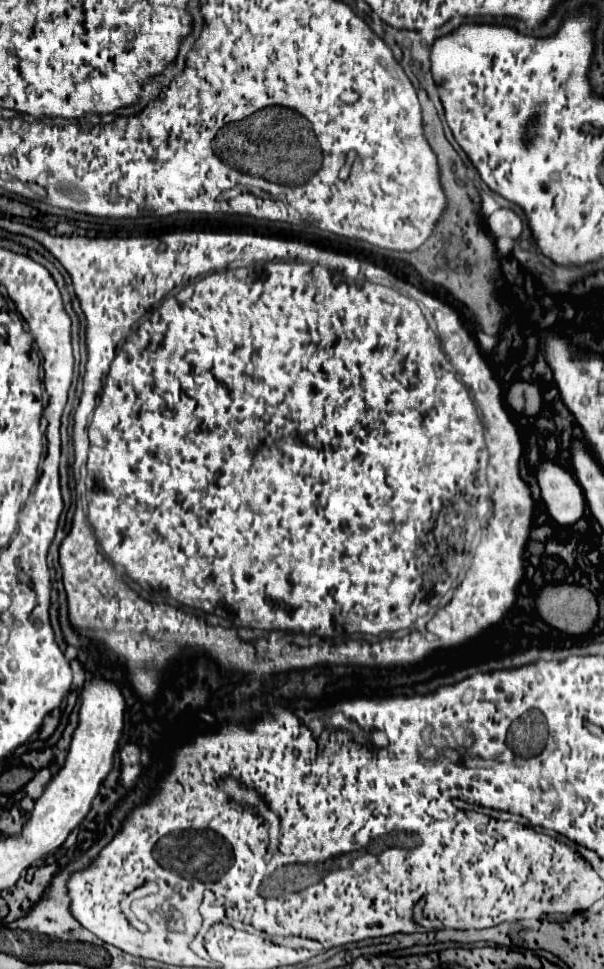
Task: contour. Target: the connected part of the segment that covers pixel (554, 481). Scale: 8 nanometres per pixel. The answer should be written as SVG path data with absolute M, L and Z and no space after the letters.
M542 460L536 466L536 480L542 490L542 500L558 524L570 526L582 518L586 506L582 488L564 468Z

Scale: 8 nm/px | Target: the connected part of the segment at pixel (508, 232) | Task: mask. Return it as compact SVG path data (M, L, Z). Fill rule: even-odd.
M500 208L496 210L490 218L488 218L488 228L490 228L490 236L492 238L502 238L502 236L510 236L510 238L518 238L522 234L522 220L520 216L510 210L510 208Z

